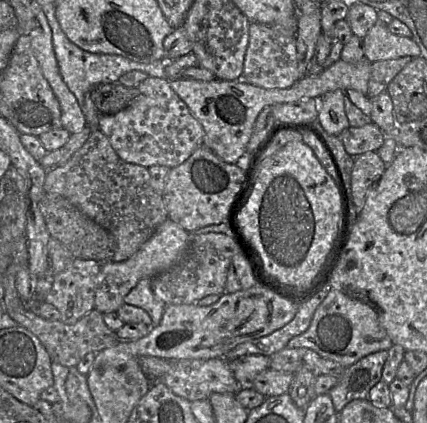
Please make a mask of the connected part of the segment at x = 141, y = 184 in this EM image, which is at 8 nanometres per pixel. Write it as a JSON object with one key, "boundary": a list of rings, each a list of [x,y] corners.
{"boundary":[[[100,129],[93,130],[83,146],[65,164],[47,169],[44,187],[46,193],[57,194],[68,199],[113,236],[116,245],[112,257],[114,262],[123,262],[132,257],[156,229],[169,218],[163,195],[156,192],[151,186],[148,168],[121,159],[113,149],[108,137]]]}

